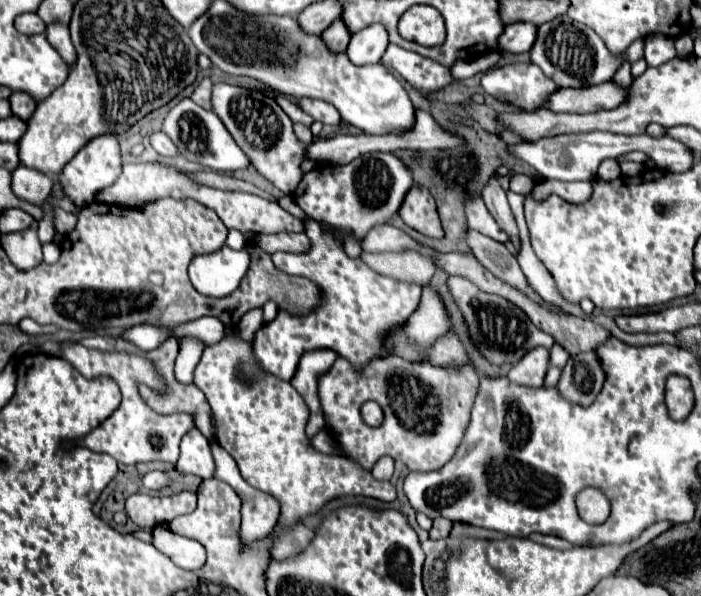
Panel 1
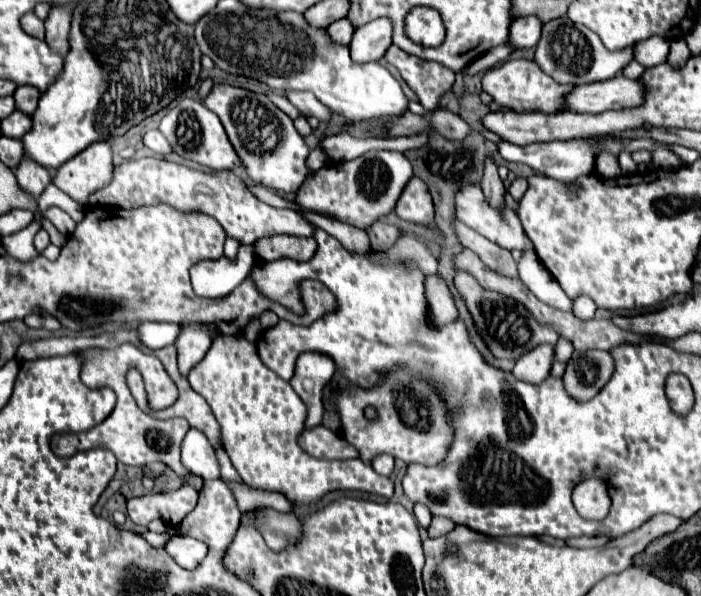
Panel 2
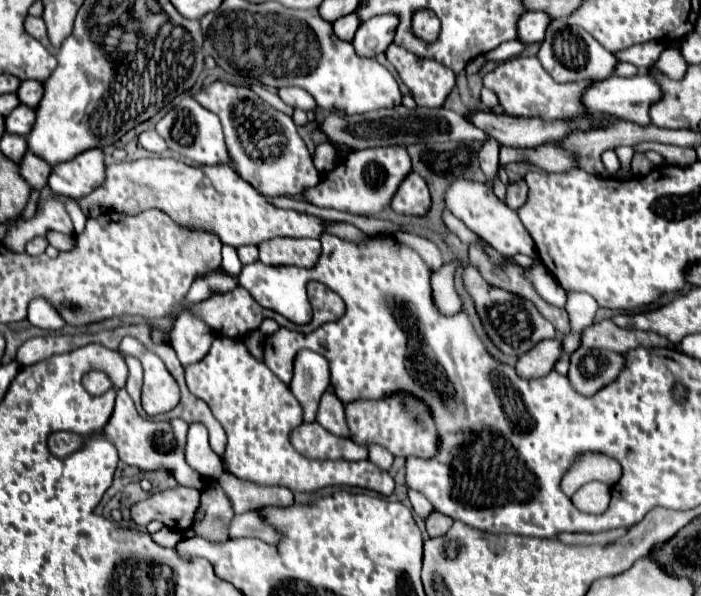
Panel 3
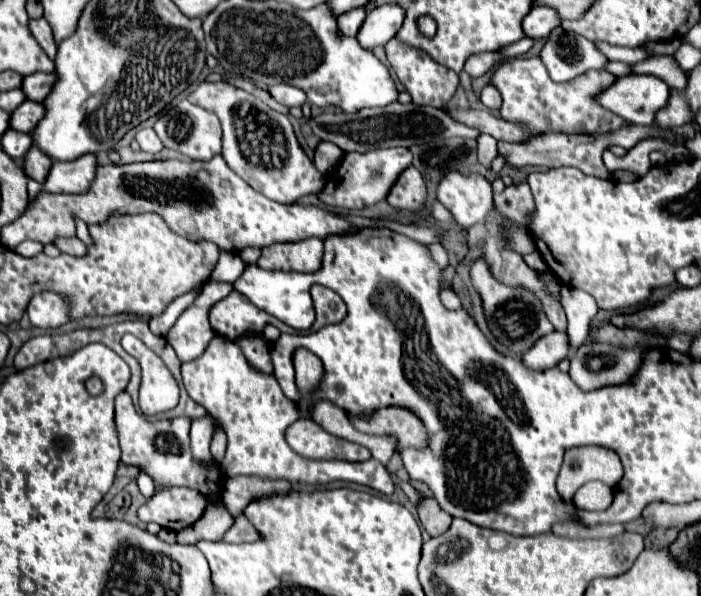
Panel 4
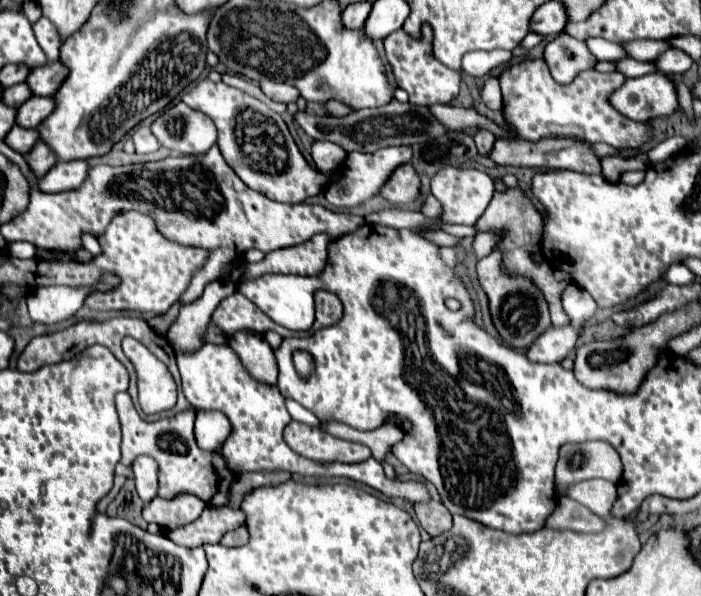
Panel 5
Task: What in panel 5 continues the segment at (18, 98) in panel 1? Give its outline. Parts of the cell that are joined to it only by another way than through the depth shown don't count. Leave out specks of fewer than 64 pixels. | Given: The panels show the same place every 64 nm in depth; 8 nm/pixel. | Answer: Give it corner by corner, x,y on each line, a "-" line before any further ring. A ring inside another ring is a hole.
50,62
40,68
34,68
28,76
28,86
36,96
52,96
68,76
68,68
62,62

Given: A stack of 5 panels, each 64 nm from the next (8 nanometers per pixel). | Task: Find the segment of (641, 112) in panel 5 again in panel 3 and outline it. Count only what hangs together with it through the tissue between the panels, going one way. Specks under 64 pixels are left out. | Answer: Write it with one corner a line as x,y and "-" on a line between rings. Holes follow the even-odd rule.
640,72
640,74
630,76
630,78
610,76
606,80
596,82
592,88
586,90
582,102
588,106
590,112
606,112
606,114
616,116
620,120
628,120
628,122
636,122
640,126
648,126
650,124
648,110
660,98
662,98
662,90
660,90
660,84
656,82
656,78
648,72

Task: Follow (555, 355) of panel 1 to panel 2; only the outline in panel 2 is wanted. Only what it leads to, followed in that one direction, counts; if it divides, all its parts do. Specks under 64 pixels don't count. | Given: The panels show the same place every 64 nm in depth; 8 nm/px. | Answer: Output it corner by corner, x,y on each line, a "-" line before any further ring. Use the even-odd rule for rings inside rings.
560,338
556,342
556,360
568,362
570,356
572,356
572,352
574,352
574,346
572,346
572,342
568,342
568,338

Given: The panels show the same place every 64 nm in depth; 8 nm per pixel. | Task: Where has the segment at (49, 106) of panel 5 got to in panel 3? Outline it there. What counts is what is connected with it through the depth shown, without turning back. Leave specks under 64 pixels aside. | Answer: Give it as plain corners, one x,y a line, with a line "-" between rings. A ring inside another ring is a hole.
20,104
18,108
12,110
12,114
6,118
6,130
12,134
26,136
36,120
36,108
30,108
26,104

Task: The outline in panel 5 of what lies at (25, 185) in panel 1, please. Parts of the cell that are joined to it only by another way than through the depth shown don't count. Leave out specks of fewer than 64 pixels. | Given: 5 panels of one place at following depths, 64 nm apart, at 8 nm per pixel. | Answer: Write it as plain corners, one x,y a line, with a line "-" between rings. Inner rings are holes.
38,140
34,144
34,148
28,152
28,164
36,172
38,178
42,178
56,162
58,162
58,158
56,158
54,150
48,144
44,144
42,140

